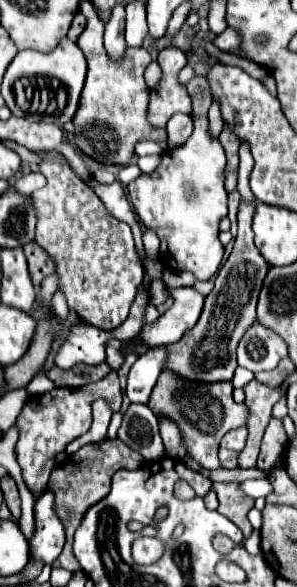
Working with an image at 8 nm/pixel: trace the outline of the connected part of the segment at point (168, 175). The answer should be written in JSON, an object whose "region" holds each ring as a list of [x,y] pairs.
{"region":[[[191,115],[193,117],[193,133],[191,137],[167,153],[161,155],[161,163],[155,171],[139,175],[135,181],[127,185],[129,199],[139,215],[139,221],[145,229],[151,229],[159,241],[161,251],[159,257],[169,269],[177,271],[191,271],[199,281],[211,279],[223,259],[223,245],[219,241],[219,223],[227,215],[227,191],[225,191],[225,151],[217,137],[209,133],[209,119],[205,115]]]}

